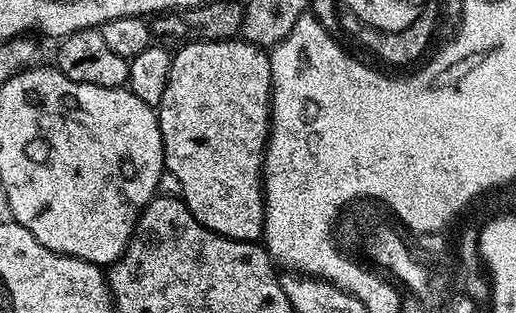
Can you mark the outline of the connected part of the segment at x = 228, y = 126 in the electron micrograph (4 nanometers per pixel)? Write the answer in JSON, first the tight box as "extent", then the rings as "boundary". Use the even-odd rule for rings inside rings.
{"extent":[157,39,273,241],"boundary":[[[220,39],[206,43],[189,43],[186,47],[176,48],[171,65],[171,77],[167,77],[167,93],[163,93],[163,101],[157,111],[157,120],[161,123],[161,136],[165,150],[165,169],[171,176],[177,178],[181,186],[180,198],[185,200],[191,214],[204,227],[214,231],[216,235],[226,235],[232,239],[247,239],[257,241],[262,238],[265,229],[265,192],[263,190],[263,164],[265,162],[265,144],[269,141],[269,125],[271,122],[271,96],[273,82],[271,81],[271,65],[269,55],[261,47],[248,43],[245,39]]]}

